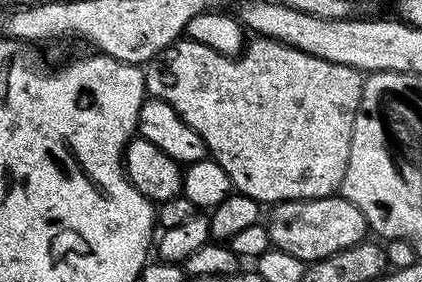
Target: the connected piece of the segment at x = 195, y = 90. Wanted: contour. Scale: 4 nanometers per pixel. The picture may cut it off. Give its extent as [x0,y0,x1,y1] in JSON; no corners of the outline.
[143,37,364,205]

